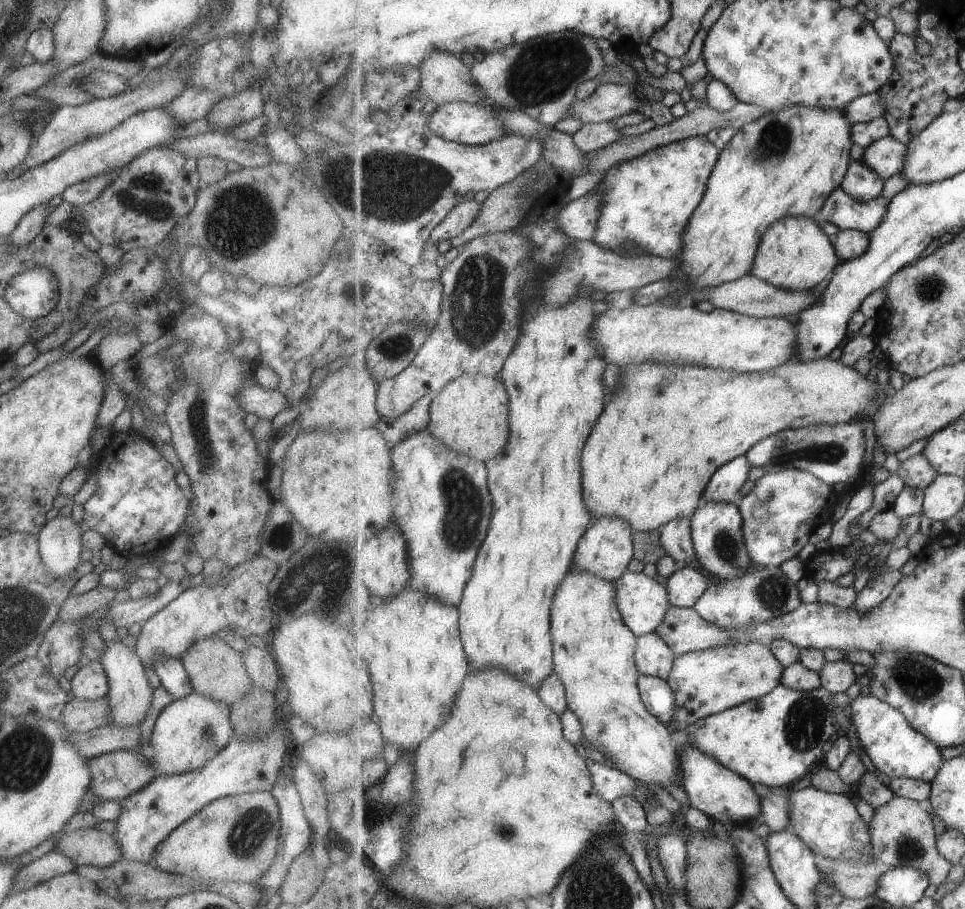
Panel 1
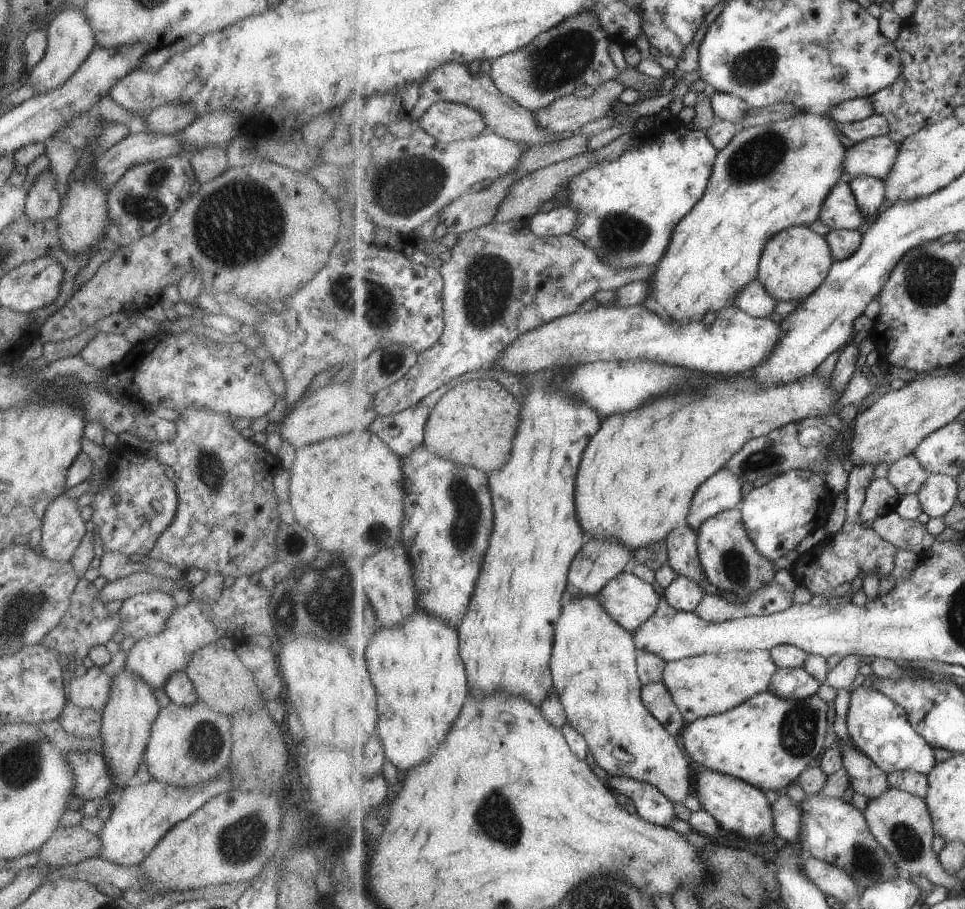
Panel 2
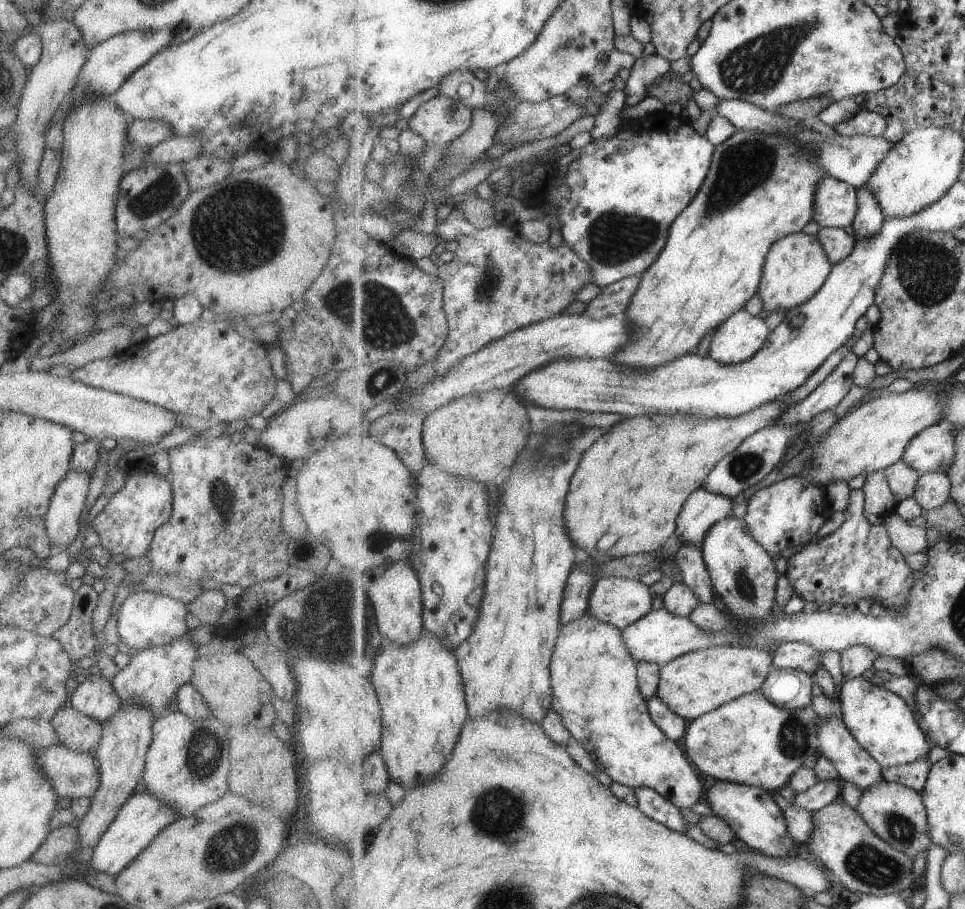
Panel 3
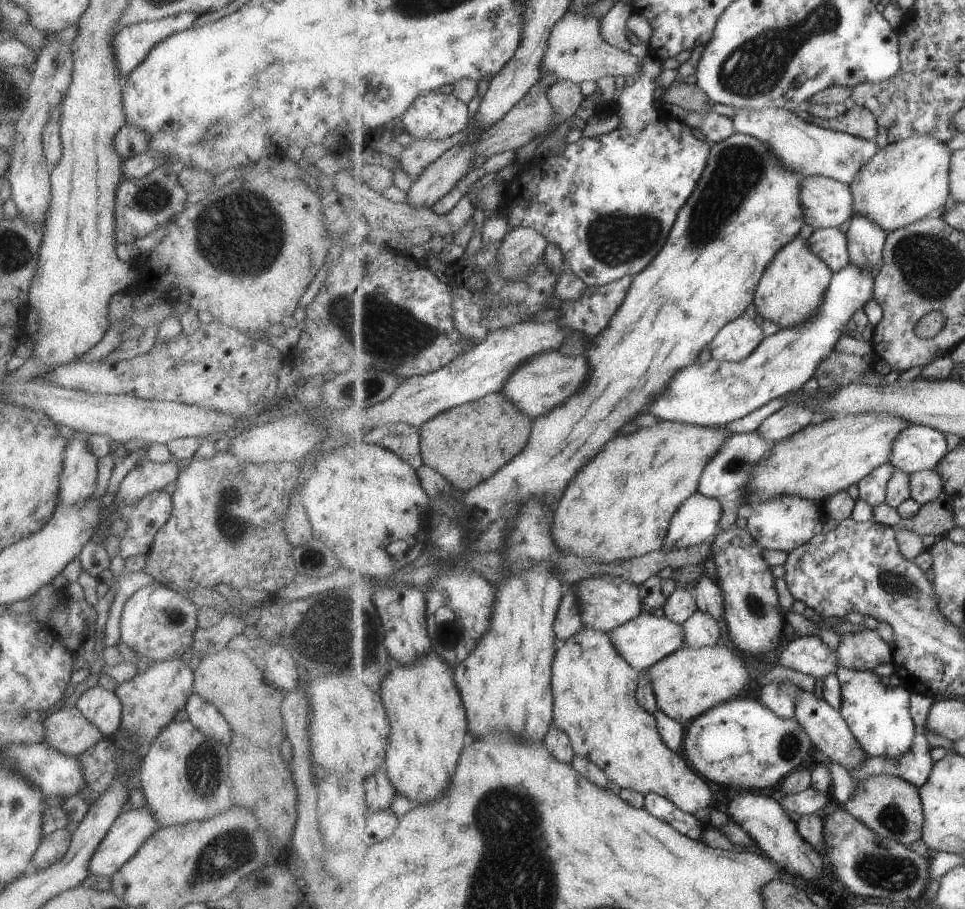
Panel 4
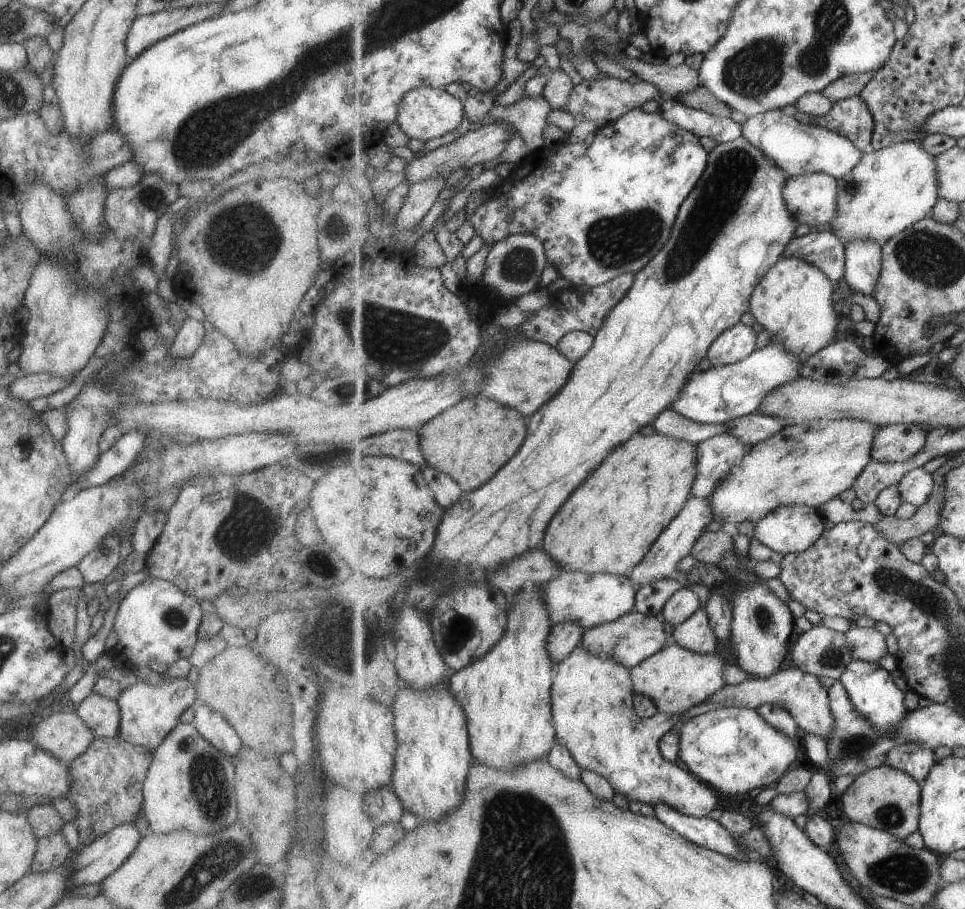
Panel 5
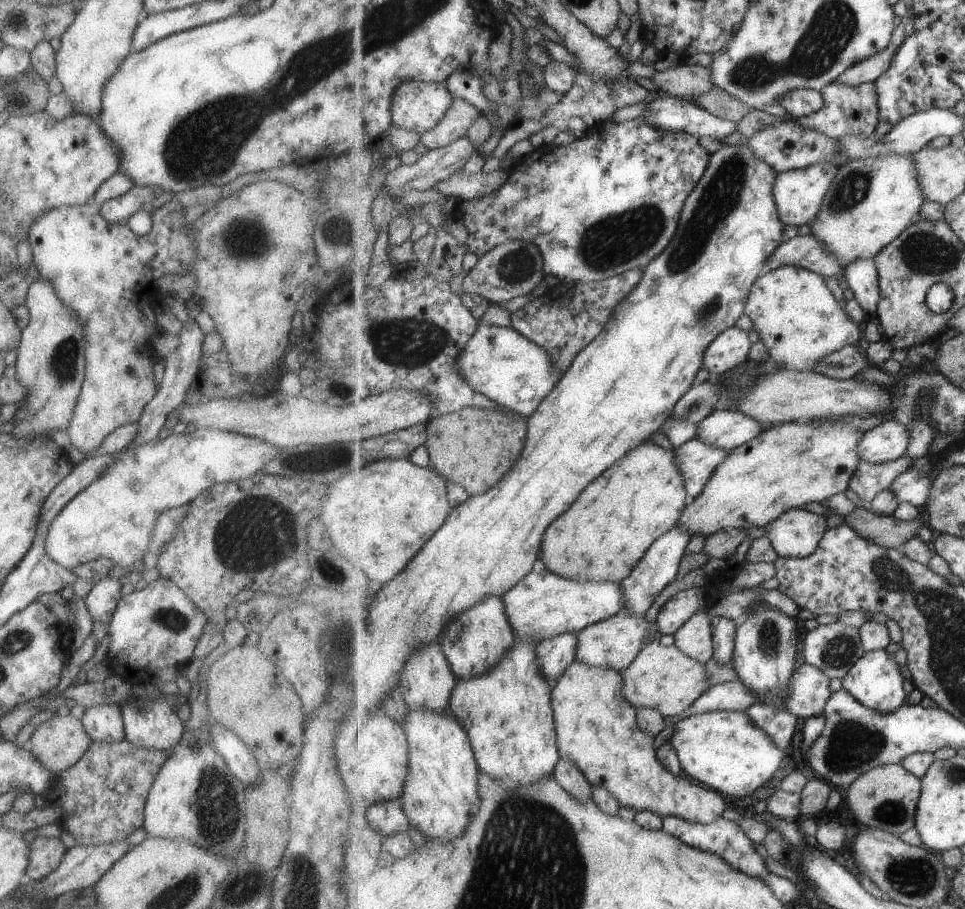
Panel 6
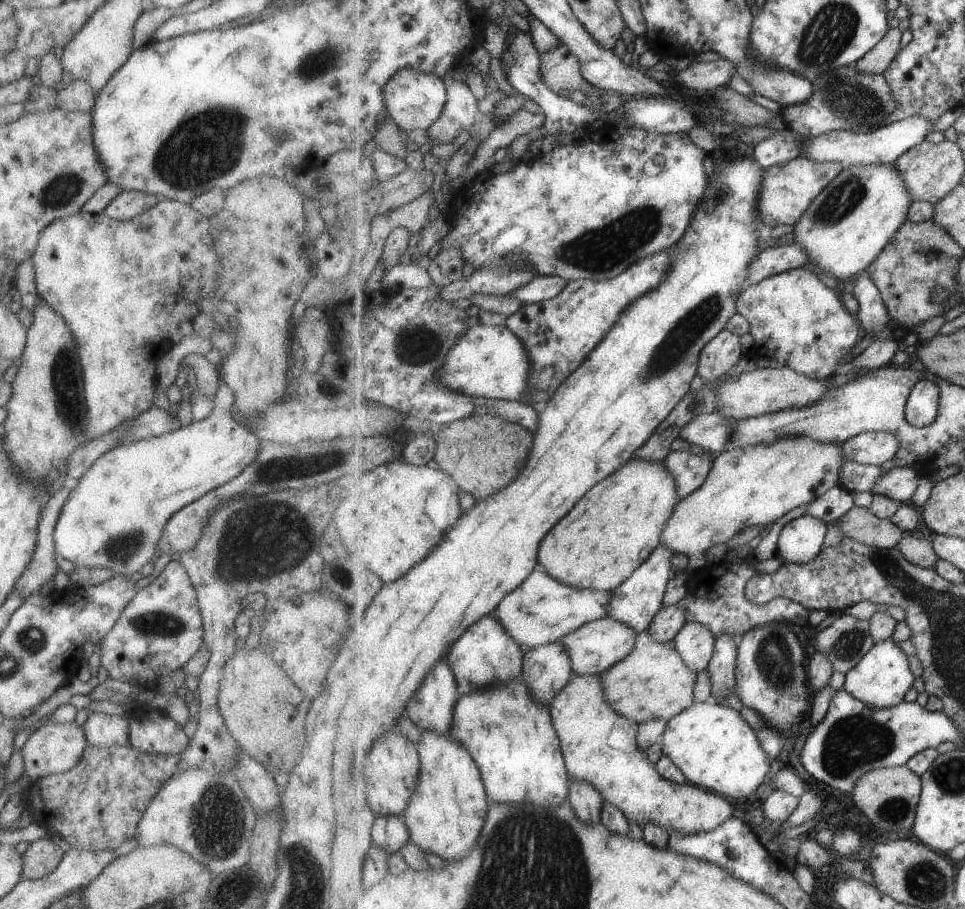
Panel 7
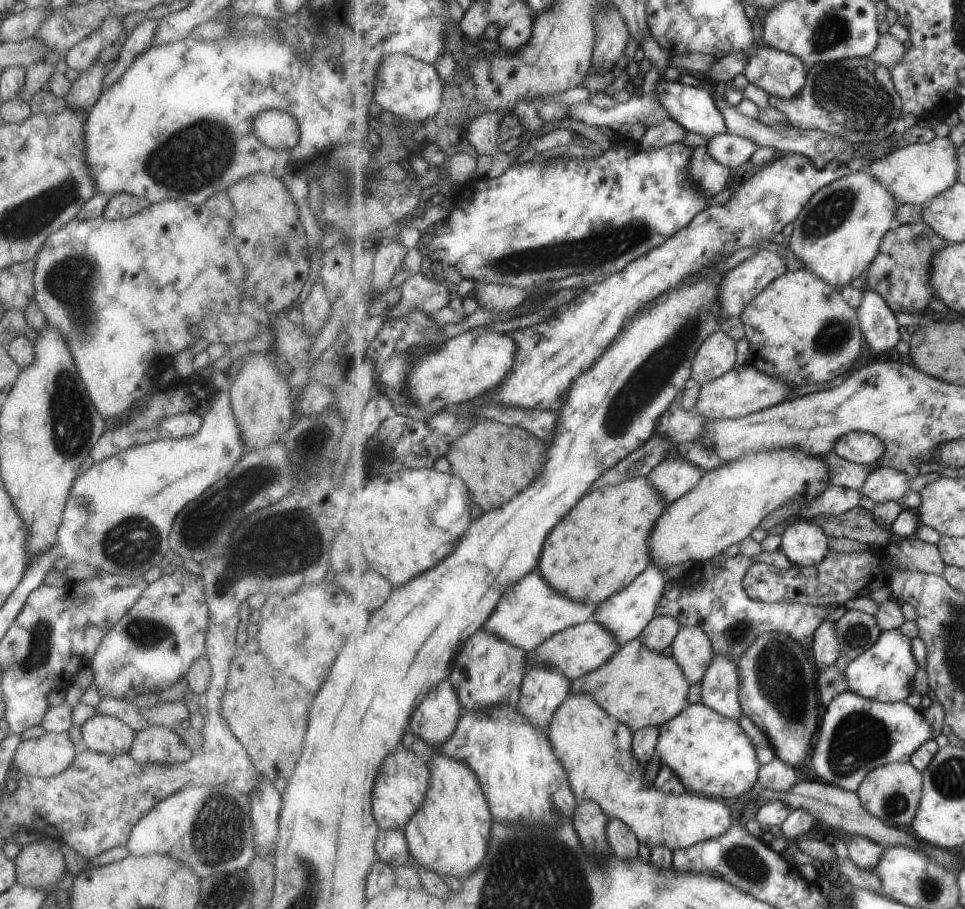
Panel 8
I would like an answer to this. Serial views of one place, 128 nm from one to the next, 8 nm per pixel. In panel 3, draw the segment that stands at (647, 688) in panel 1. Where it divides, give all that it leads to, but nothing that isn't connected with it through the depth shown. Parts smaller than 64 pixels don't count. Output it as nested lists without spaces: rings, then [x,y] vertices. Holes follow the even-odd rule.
[[[658,694],[648,700],[648,707],[657,726],[660,726],[669,738],[682,743],[689,722],[669,708],[669,705],[665,704],[665,700]]]

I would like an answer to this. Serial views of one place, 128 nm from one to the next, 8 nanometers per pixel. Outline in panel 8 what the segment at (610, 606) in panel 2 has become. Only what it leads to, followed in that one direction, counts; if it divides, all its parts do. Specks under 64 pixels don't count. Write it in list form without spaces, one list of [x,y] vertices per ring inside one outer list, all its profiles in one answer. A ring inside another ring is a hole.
[[[537,567],[531,574],[509,586],[492,617],[482,627],[489,634],[530,653],[562,630],[589,621],[597,612],[595,602],[577,602],[557,592]]]

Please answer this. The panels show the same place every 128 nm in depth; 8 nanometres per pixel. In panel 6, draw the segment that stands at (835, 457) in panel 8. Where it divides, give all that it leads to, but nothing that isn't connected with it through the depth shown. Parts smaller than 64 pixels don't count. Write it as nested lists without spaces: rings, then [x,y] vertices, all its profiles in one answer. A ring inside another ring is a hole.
[[[906,455],[882,464],[863,461],[850,482],[850,488],[860,499],[860,506],[870,509],[876,496],[889,489],[902,473],[911,468],[913,461]]]

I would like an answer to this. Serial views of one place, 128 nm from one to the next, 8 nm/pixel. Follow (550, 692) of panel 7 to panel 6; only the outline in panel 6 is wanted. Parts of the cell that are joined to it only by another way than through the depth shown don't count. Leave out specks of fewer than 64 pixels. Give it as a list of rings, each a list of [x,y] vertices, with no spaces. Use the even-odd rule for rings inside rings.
[[[575,631],[544,639],[536,646],[537,661],[544,675],[555,684],[578,658],[578,634]]]

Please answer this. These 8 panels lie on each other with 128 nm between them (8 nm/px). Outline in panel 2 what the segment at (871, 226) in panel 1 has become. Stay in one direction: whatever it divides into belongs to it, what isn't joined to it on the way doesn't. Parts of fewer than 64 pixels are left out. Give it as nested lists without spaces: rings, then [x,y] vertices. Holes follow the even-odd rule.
[[[844,177],[833,187],[826,198],[819,218],[832,229],[857,230],[866,222],[865,215],[859,208],[856,195],[849,181]]]

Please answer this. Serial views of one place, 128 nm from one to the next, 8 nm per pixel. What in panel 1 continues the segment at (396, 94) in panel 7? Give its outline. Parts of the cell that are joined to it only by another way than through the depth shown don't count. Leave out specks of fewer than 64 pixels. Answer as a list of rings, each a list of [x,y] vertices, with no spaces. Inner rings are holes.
[[[451,101],[440,105],[428,125],[446,141],[469,146],[487,144],[507,135],[496,110],[472,102]]]

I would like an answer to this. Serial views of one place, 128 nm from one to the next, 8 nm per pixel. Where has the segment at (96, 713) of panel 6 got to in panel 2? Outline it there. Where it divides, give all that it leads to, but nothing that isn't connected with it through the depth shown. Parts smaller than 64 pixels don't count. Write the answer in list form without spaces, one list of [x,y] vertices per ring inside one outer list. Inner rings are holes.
[[[91,666],[86,668],[83,676],[74,676],[69,680],[67,699],[77,708],[93,708],[102,711],[107,700],[112,677],[107,676],[101,667]]]

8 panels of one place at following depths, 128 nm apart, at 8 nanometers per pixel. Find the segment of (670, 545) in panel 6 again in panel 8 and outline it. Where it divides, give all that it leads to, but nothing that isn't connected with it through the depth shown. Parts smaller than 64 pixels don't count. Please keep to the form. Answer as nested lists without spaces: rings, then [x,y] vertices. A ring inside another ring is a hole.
[[[650,564],[649,568],[643,574],[640,574],[631,586],[617,592],[607,601],[598,605],[596,614],[590,620],[605,626],[607,630],[611,630],[613,634],[617,635],[617,640],[621,643],[621,646],[625,646],[628,642],[639,638],[645,628],[649,626],[649,623],[656,617],[657,606],[664,598],[669,581],[664,570],[661,570],[658,564]]]

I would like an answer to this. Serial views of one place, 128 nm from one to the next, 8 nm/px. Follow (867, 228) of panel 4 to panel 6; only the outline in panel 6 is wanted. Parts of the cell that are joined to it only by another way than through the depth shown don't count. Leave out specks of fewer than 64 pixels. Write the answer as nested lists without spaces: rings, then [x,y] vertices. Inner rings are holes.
[[[859,258],[851,262],[844,272],[854,298],[870,316],[878,317],[878,305],[881,301],[880,273],[874,258]]]

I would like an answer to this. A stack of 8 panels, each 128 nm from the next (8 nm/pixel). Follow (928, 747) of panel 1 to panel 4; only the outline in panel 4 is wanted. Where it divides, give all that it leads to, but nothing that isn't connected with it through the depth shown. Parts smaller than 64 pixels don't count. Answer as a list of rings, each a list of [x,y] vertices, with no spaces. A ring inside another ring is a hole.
[[[840,667],[836,675],[842,682],[844,695],[844,705],[840,711],[868,756],[899,758],[901,754],[909,752],[917,736],[917,725],[914,721],[911,707],[911,700],[915,698],[914,694],[903,686],[891,687],[887,685],[886,681],[875,674],[873,670],[853,670]]]

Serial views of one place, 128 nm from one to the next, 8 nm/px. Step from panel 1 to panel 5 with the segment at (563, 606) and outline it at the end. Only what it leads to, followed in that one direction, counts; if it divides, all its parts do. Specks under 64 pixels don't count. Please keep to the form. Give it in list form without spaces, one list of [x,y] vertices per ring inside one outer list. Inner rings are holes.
[[[581,644],[573,654],[555,665],[552,713],[556,738],[573,754],[583,770],[605,776],[617,794],[623,795],[627,801],[653,806],[663,802],[685,815],[705,818],[709,812],[717,810],[719,798],[716,790],[688,768],[681,768],[679,762],[669,762],[659,748],[659,740],[697,715],[721,707],[757,709],[765,703],[784,706],[805,733],[829,739],[837,728],[837,721],[831,712],[828,689],[821,686],[818,677],[811,672],[803,672],[801,668],[789,667],[769,678],[749,677],[738,685],[725,685],[707,702],[691,708],[683,716],[659,712],[653,718],[641,718],[634,705],[631,669],[613,658],[597,656]]]

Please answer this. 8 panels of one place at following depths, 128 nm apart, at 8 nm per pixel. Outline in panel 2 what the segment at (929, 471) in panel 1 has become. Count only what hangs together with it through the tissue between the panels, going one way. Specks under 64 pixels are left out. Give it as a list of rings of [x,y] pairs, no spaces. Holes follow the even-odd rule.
[[[915,454],[904,456],[891,464],[887,478],[900,495],[918,494],[931,476]]]

